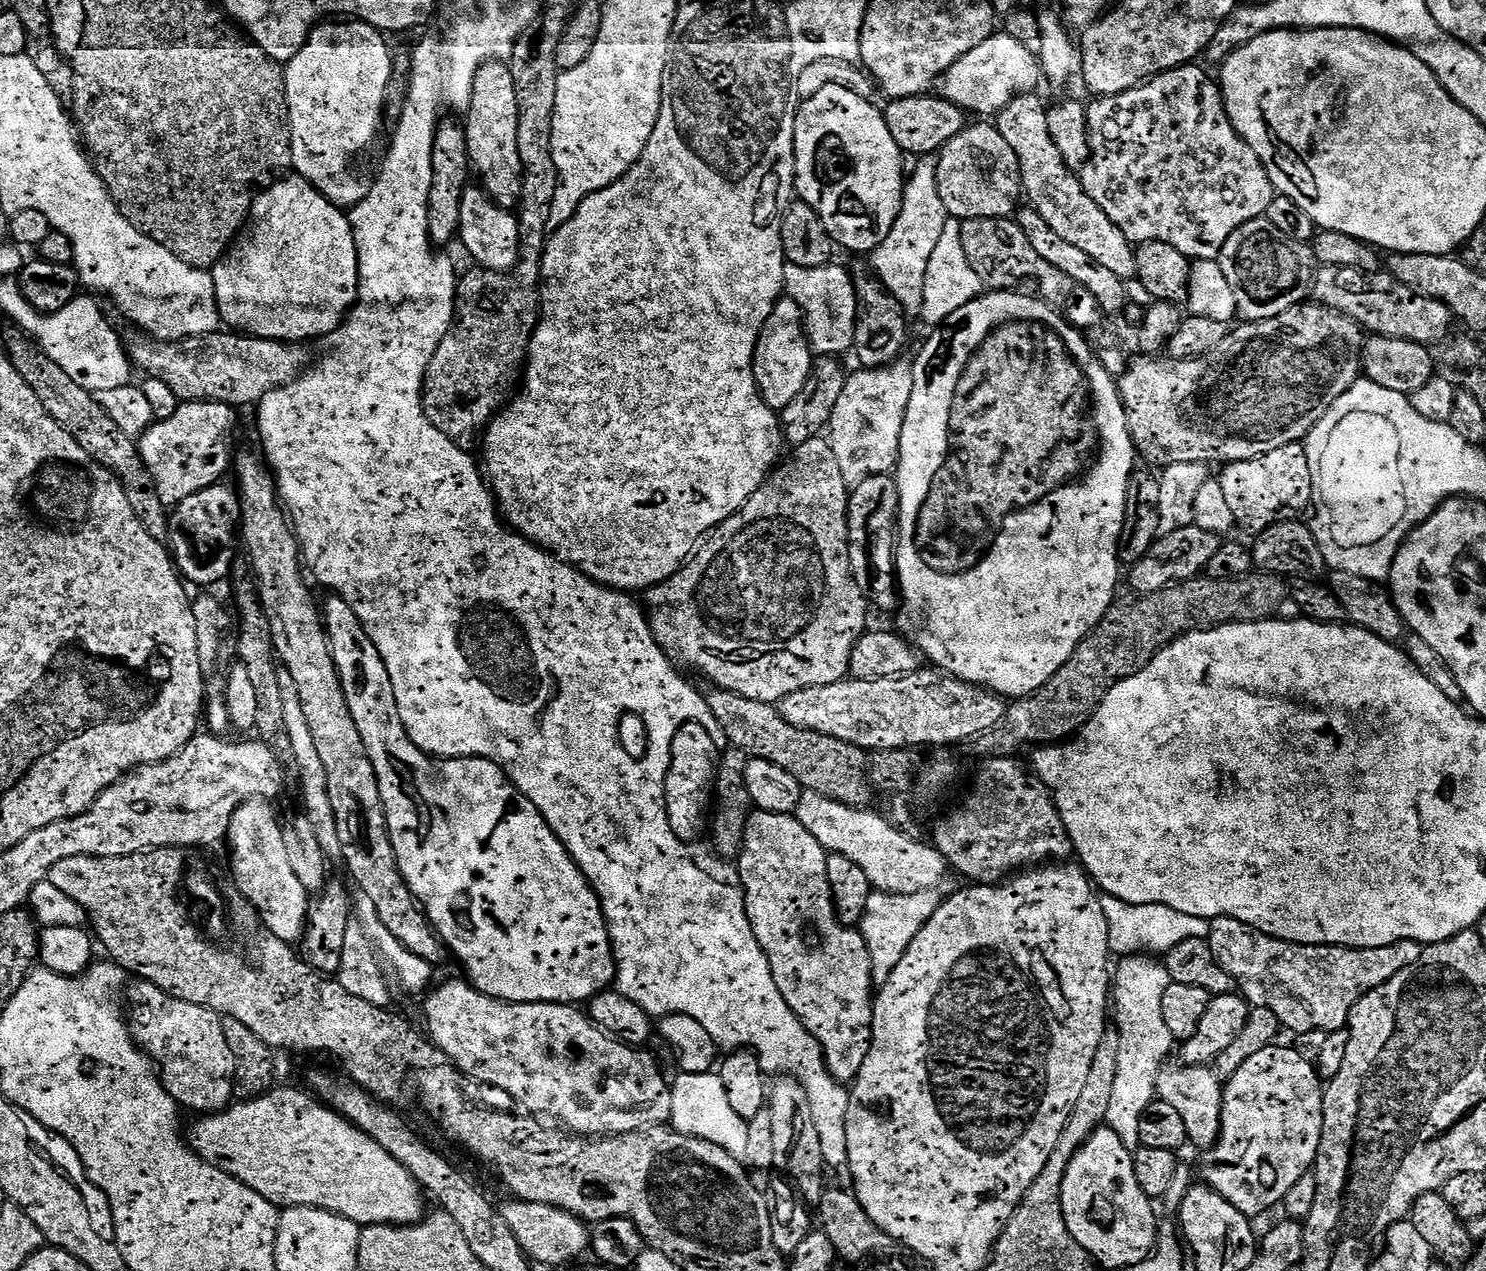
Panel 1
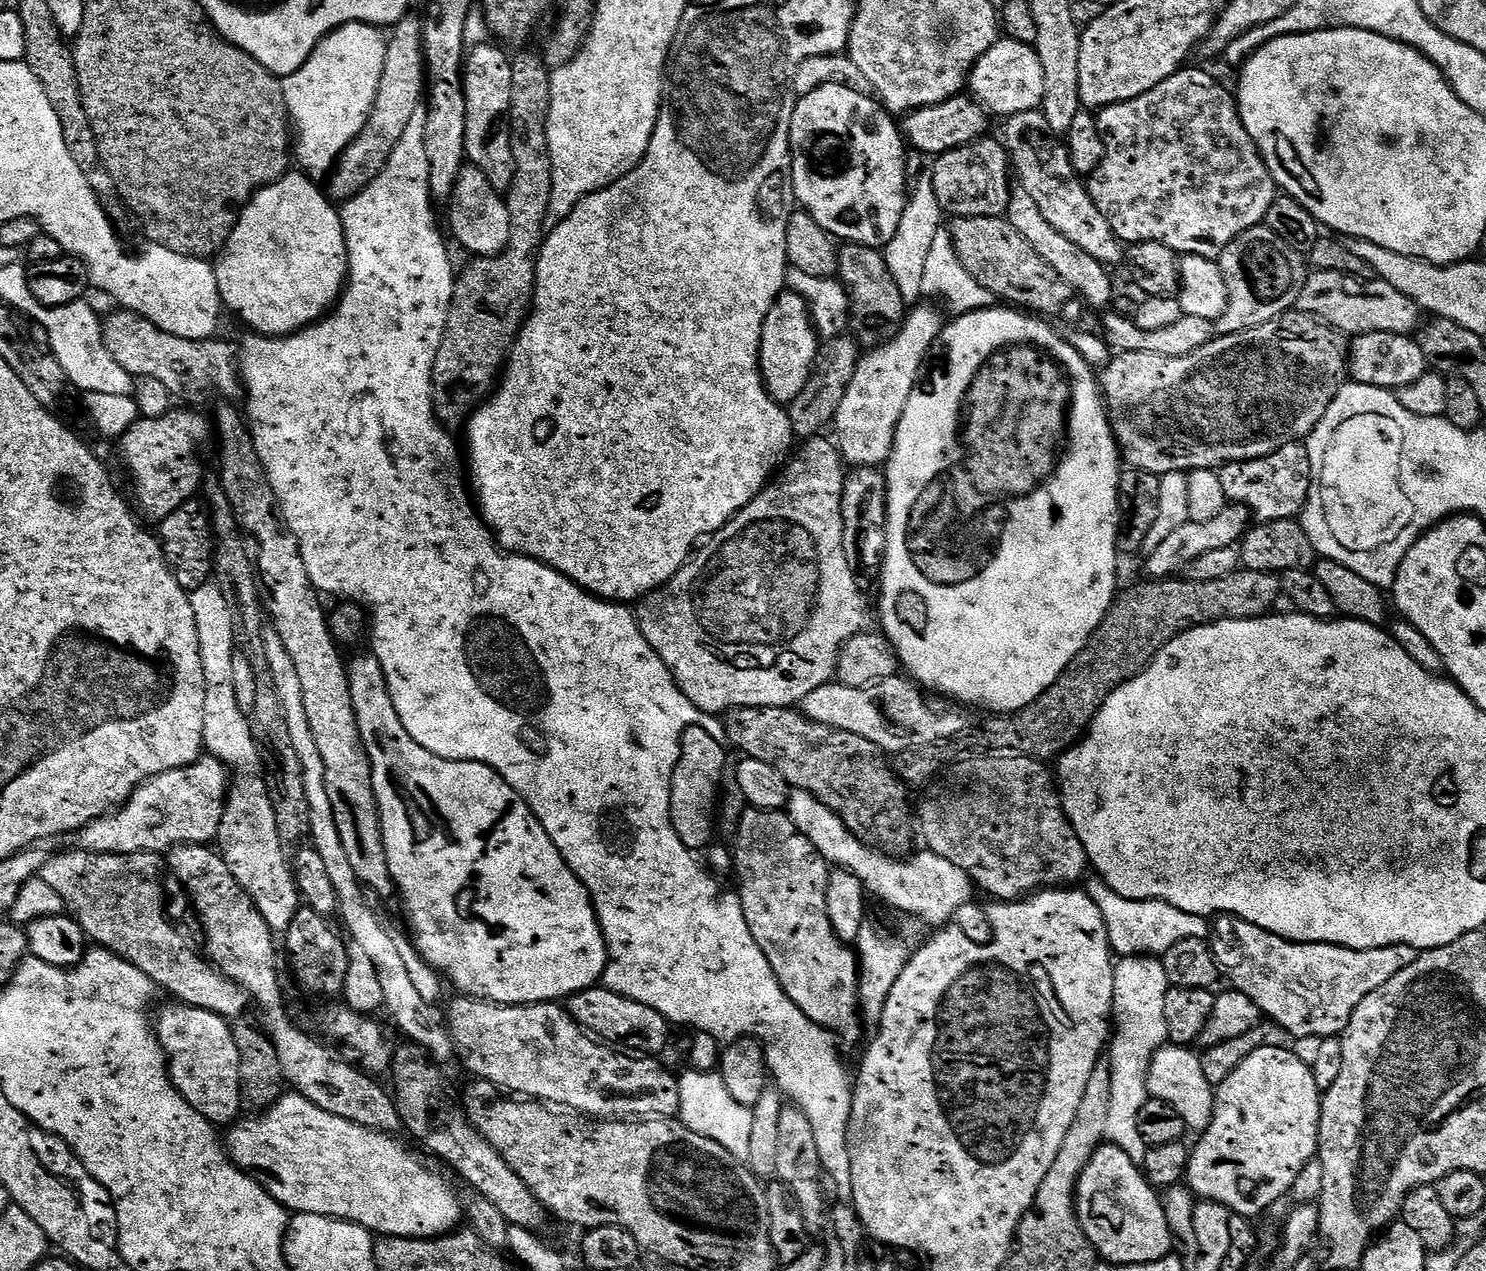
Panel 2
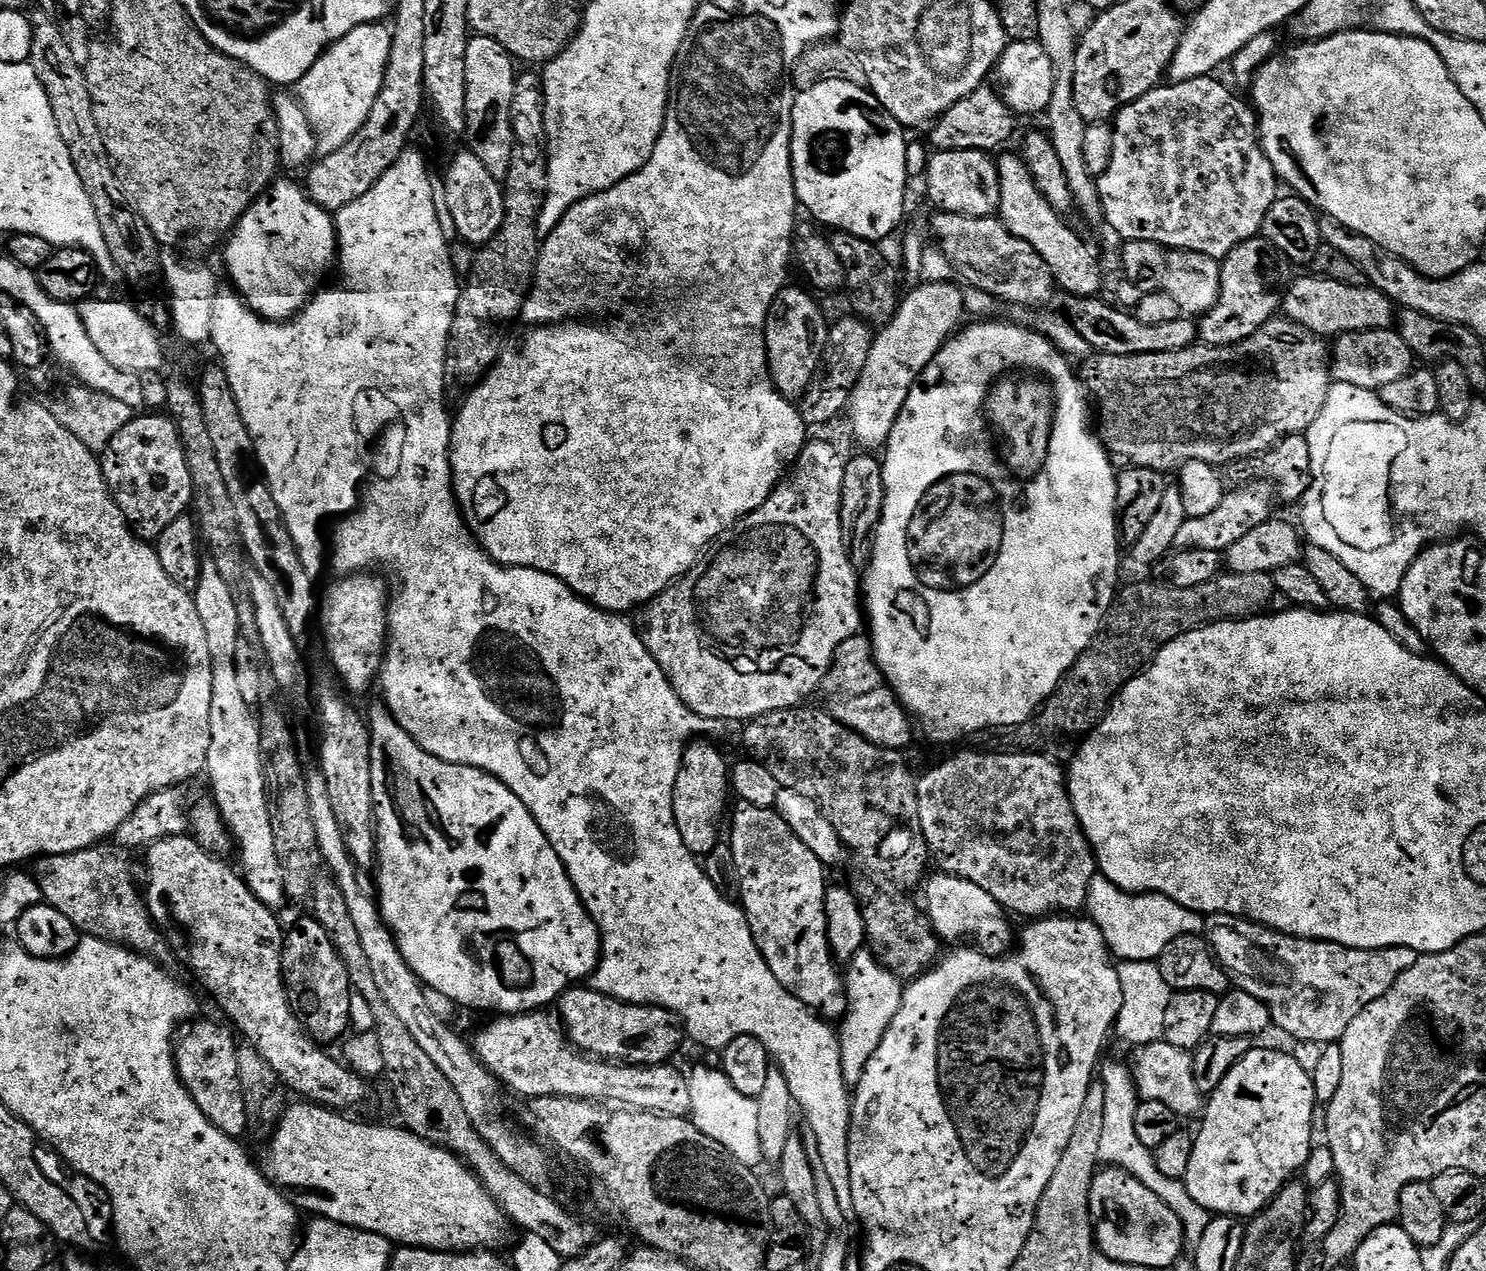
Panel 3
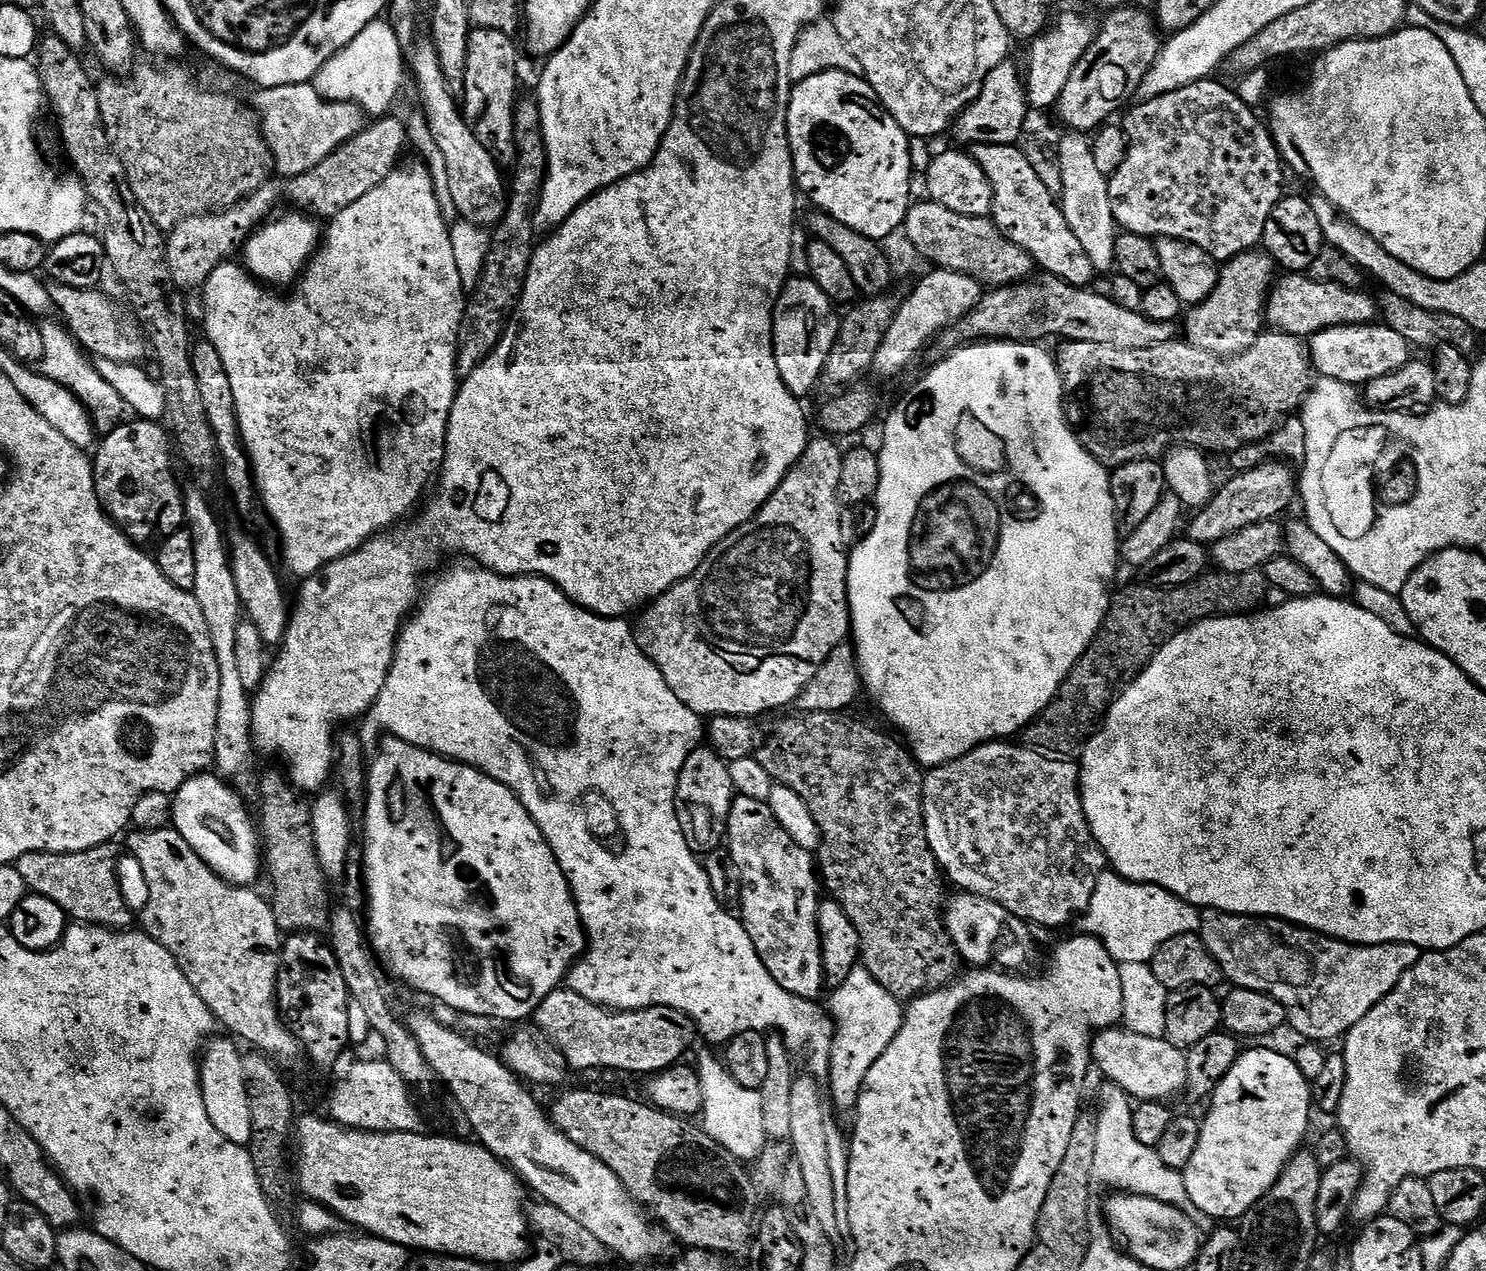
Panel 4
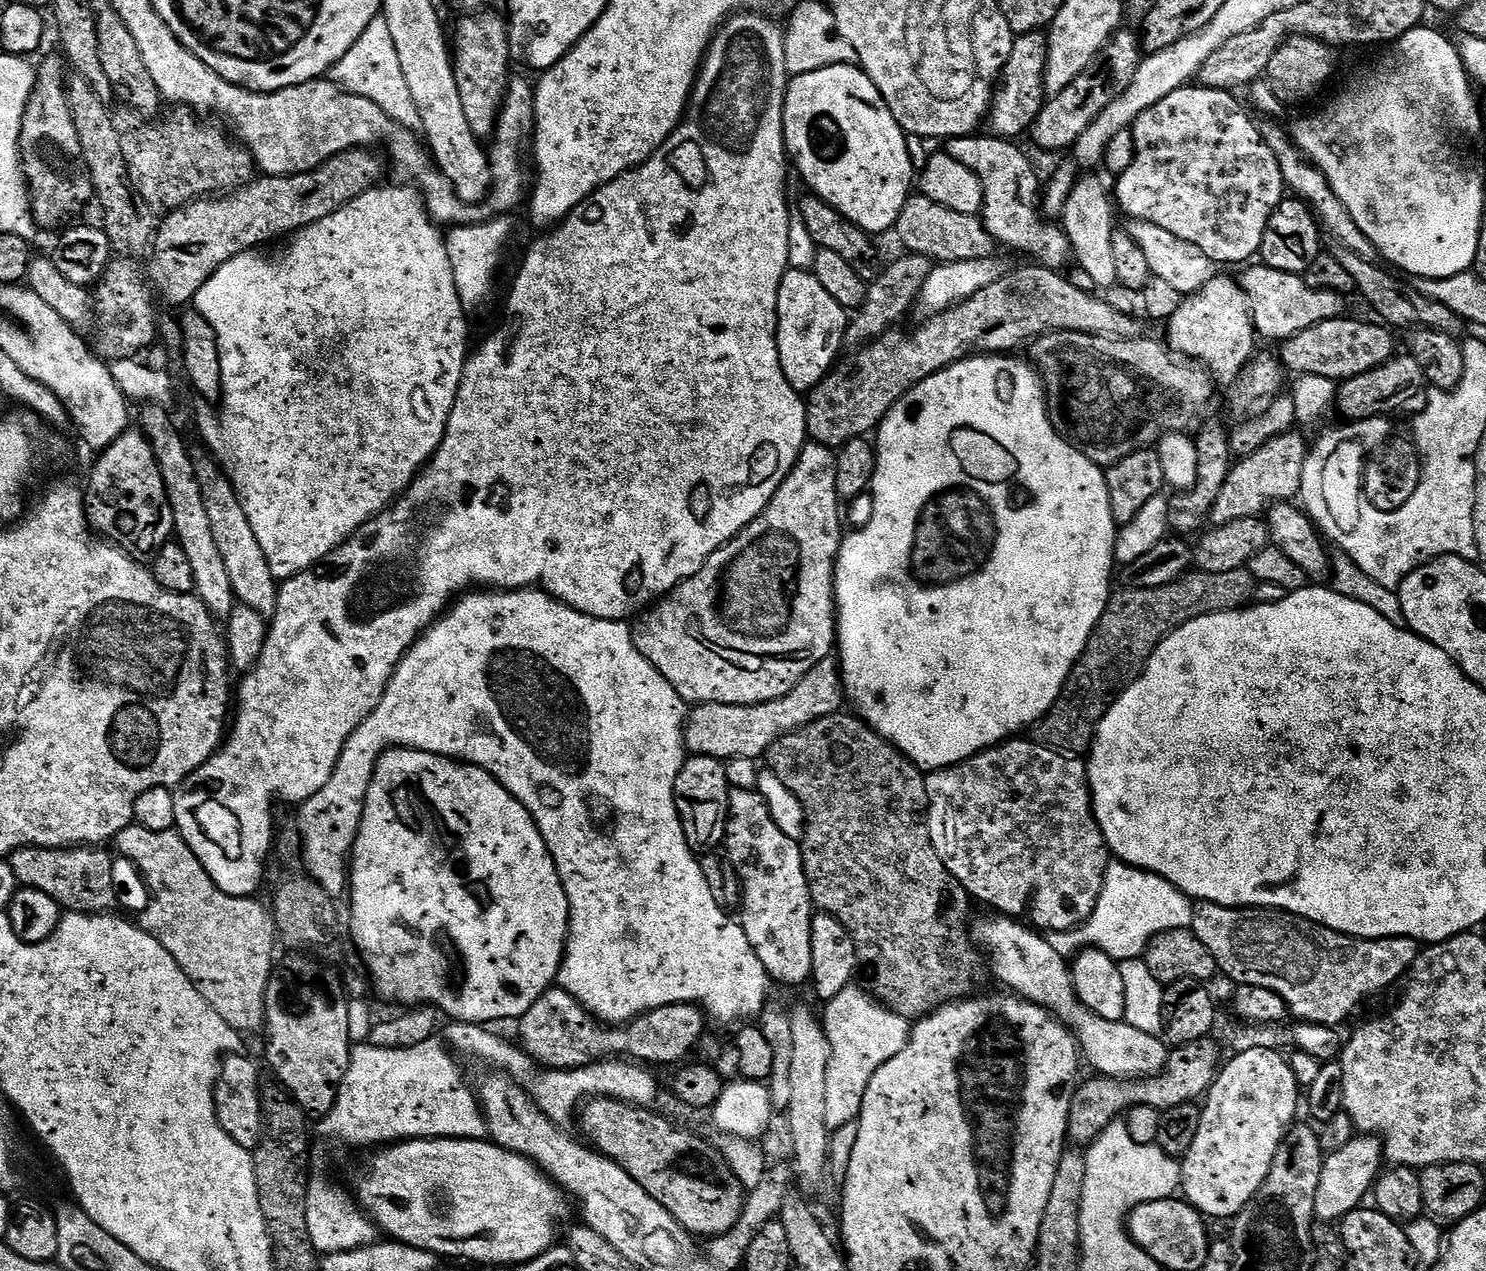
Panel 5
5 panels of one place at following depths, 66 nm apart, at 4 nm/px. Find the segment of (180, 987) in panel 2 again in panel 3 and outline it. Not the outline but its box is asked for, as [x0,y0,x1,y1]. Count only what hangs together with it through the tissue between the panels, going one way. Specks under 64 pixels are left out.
[34,842,170,958]

